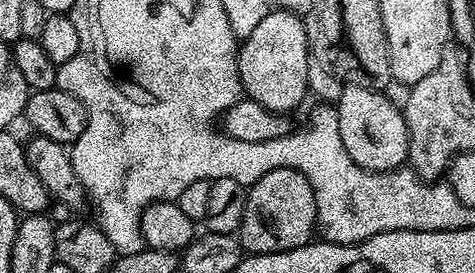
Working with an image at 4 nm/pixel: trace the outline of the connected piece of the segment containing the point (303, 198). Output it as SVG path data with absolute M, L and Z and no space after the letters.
M292 168L269 170L247 188L245 214L237 233L244 253L260 256L277 254L312 243L317 232L317 202L309 178Z

